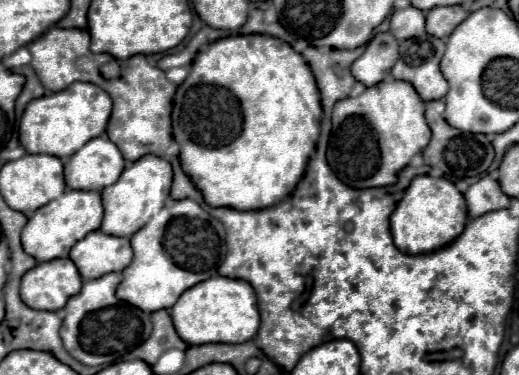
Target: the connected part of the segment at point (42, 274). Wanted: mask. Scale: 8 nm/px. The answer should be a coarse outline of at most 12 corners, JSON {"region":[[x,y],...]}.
{"region":[[70,258],[40,262],[20,284],[34,310],[60,310],[80,292]]}

